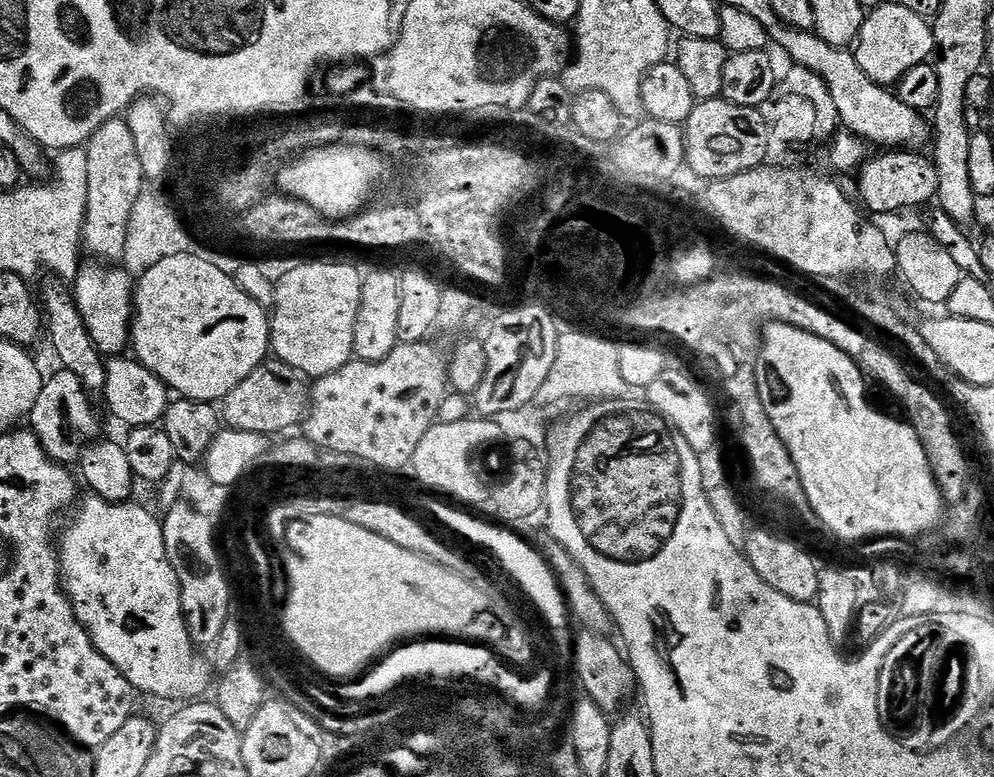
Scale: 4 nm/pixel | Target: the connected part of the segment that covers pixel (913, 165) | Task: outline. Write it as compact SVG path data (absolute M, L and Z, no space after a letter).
M888 150L880 155L884 156L873 155L865 160L858 172L860 196L869 213L900 212L903 208L916 208L919 204L928 206L936 200L938 176L935 163L927 155L916 150Z

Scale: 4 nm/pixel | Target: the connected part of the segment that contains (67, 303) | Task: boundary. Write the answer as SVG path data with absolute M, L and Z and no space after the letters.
M44 278L39 281L38 300L46 317L46 338L54 346L55 352L62 358L63 371L74 374L78 382L82 382L84 391L89 394L103 393L106 386L106 357L94 346L90 332L86 330L86 322L82 322L82 314L76 305L76 297L69 285L59 278Z

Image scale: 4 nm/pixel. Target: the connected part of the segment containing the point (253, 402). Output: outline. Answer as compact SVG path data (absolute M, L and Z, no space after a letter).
M269 358L258 365L230 394L222 401L222 420L233 432L261 432L263 436L275 437L275 432L283 428L292 428L307 417L310 392L305 381L293 368L281 360Z

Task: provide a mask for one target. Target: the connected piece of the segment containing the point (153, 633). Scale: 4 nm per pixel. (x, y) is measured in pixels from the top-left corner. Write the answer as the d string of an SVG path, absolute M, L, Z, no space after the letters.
M93 494L86 495L84 500L79 501L78 507L71 513L72 521L64 532L64 537L58 540L58 559L60 561L60 582L63 591L66 593L72 608L76 611L78 622L88 631L88 637L92 639L92 645L100 651L113 666L130 681L137 693L148 696L157 696L160 700L180 700L176 702L196 702L201 699L204 691L209 691L214 676L210 671L210 664L207 659L199 656L197 645L193 644L188 634L188 627L184 621L182 610L182 598L180 597L180 583L178 574L174 574L174 566L166 554L166 542L164 541L164 526L159 519L156 520L144 508L139 508L135 502L114 503L104 501L102 497Z

